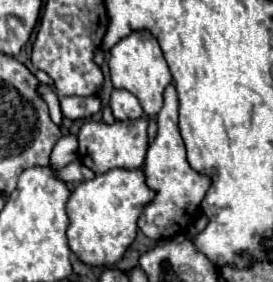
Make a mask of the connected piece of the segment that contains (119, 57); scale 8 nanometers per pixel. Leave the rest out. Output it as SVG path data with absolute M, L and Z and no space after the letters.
M135 31L129 37L123 37L113 49L111 49L111 59L109 59L109 71L111 71L111 81L115 89L125 89L133 93L145 115L147 117L157 117L157 111L163 107L163 91L171 83L171 73L169 67L163 59L163 53L159 49L159 43L155 37L147 31Z

